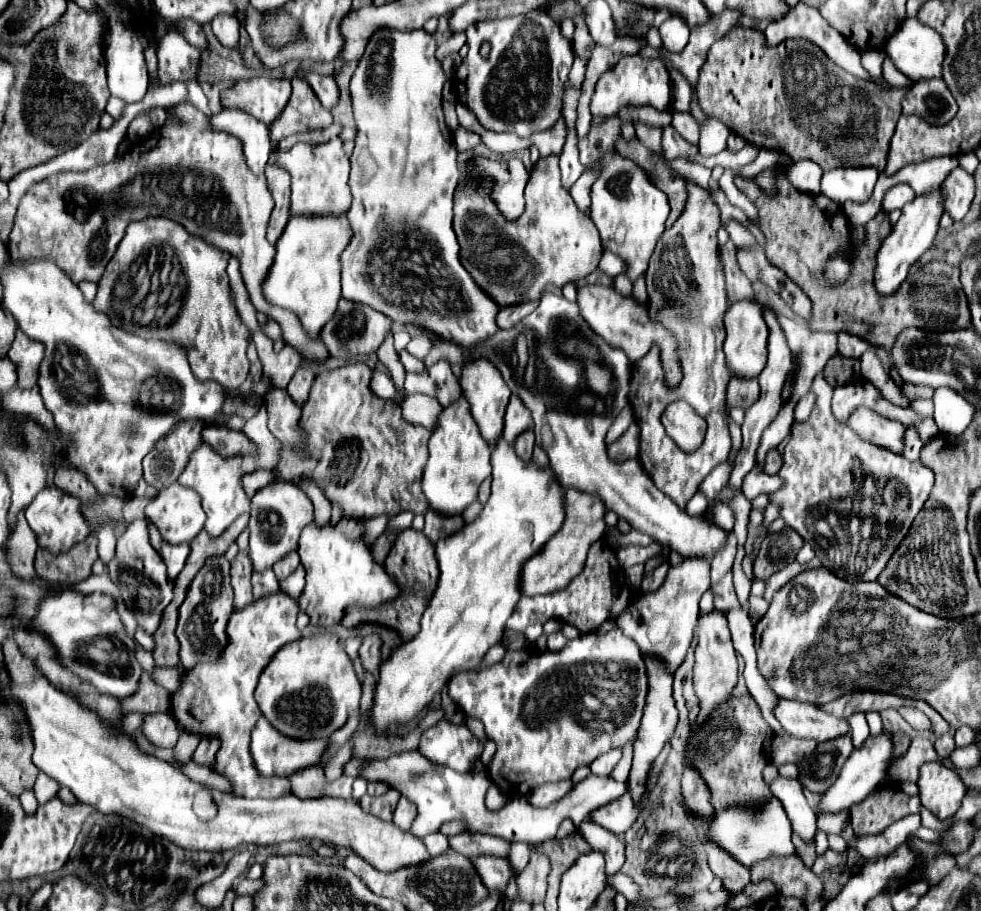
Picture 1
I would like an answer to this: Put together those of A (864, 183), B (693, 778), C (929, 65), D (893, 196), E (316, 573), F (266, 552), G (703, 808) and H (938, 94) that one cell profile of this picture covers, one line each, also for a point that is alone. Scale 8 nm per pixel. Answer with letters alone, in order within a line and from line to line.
A
B G
C
D
E
F
H

